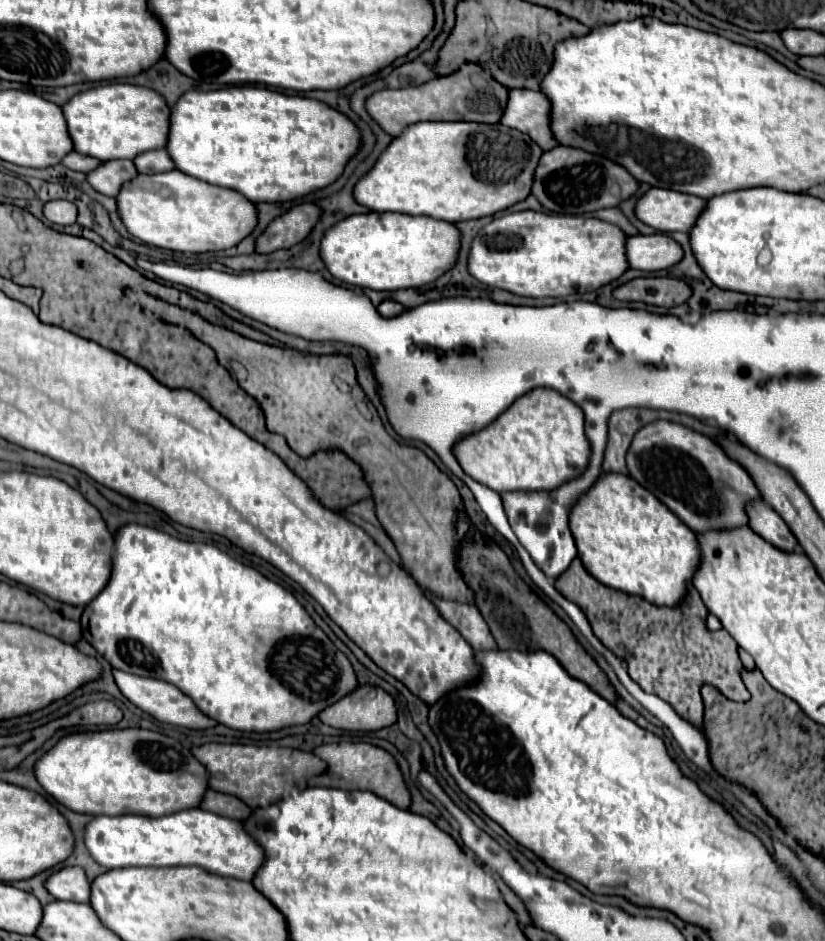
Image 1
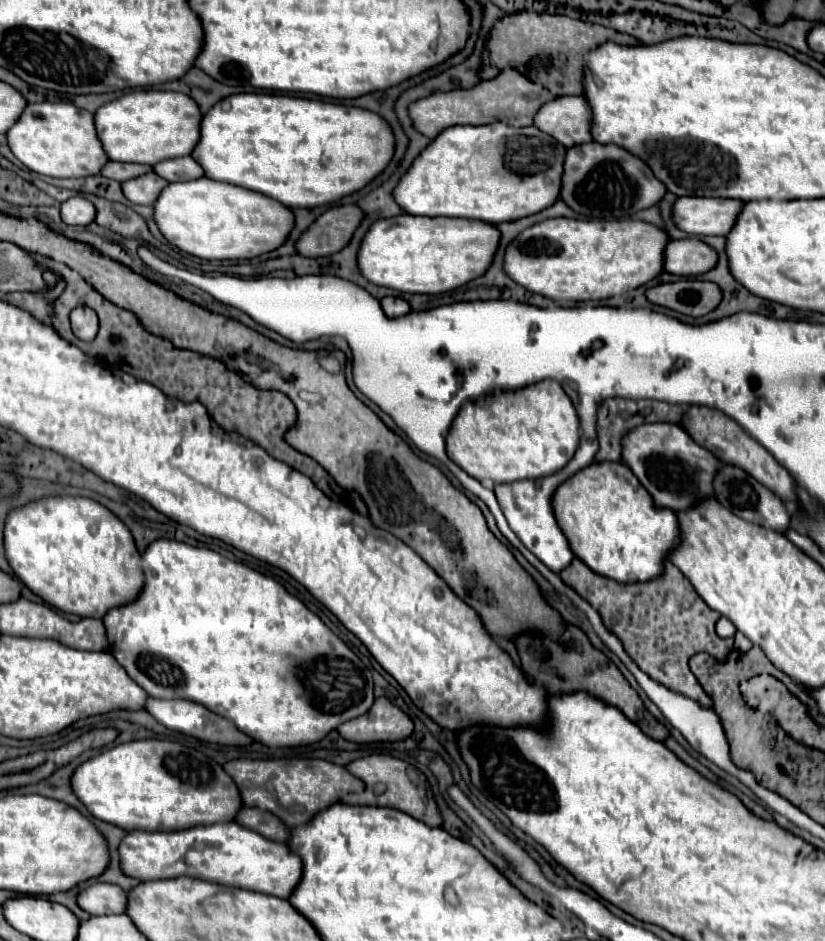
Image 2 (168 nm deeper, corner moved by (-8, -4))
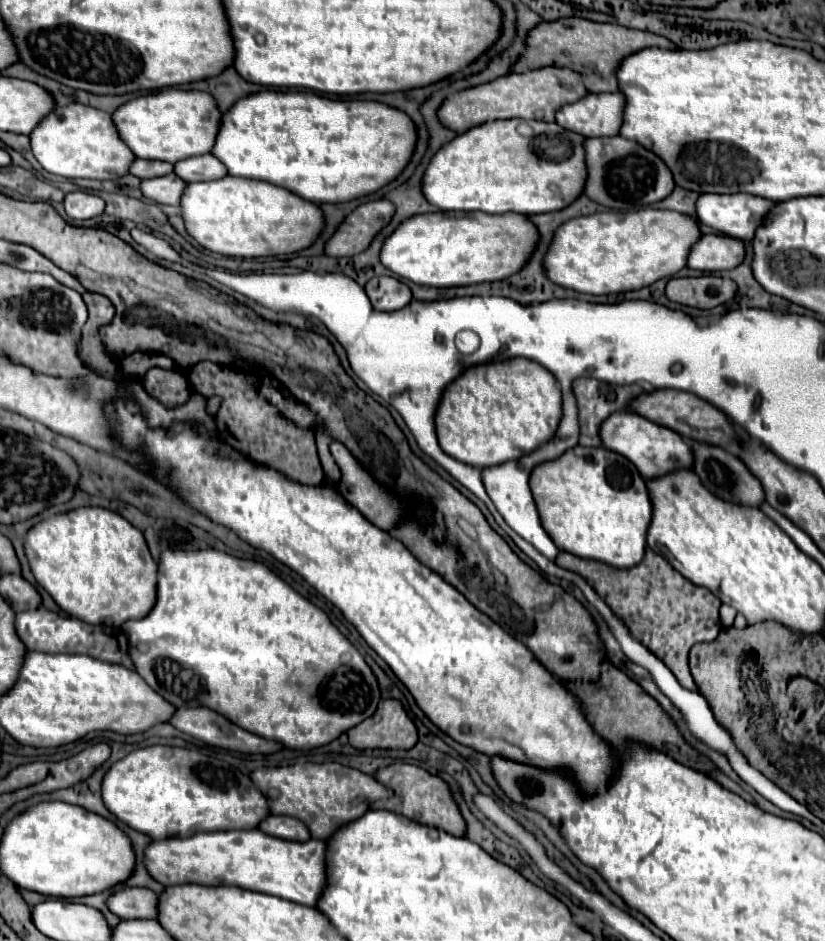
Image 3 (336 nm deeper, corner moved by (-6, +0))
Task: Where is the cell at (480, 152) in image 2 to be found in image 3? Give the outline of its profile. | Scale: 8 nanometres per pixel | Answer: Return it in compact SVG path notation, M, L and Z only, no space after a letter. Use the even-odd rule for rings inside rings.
M493 120L443 144L431 158L421 192L439 210L543 214L569 206L585 184L583 136L537 120Z

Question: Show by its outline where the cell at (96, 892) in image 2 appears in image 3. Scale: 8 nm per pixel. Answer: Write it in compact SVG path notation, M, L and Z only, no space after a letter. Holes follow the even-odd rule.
M121 886L105 904L119 918L157 918L157 894L147 888Z

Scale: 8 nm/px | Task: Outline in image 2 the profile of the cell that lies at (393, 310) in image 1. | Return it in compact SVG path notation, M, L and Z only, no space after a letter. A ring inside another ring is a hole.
M385 296L381 300L381 308L389 318L397 318L397 316L405 316L409 314L409 302L405 302L403 298L395 298L395 296Z

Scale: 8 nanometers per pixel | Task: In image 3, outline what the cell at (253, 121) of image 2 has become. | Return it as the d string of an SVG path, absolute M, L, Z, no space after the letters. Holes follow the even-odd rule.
M263 90L239 98L221 114L219 132L211 154L225 164L231 176L271 182L309 202L349 202L389 184L409 162L417 132L411 118L381 102L329 100L313 92Z

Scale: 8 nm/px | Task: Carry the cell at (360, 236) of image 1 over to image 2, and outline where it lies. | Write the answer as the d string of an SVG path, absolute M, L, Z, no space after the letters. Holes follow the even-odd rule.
M401 214L371 226L357 262L363 276L373 284L413 294L441 294L483 276L495 258L499 242L501 232L497 226L483 220Z

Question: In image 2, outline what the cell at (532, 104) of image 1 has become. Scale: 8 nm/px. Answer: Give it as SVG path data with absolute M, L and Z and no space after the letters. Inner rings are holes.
M561 96L547 102L535 116L535 126L567 148L593 140L591 106L585 96Z

